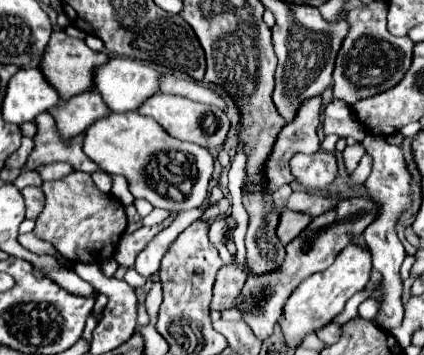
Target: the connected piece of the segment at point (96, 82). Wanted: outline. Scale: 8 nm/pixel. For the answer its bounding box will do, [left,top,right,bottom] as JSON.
[93,57,161,113]

